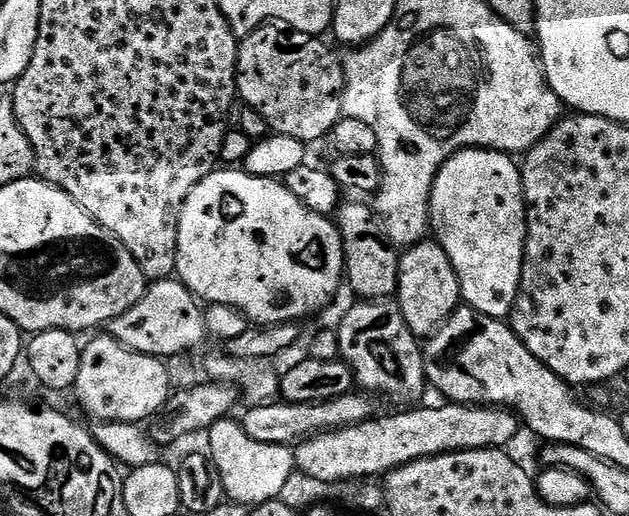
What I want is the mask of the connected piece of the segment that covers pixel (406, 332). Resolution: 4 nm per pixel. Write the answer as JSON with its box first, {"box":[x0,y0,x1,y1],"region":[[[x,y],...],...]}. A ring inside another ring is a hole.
{"box":[338,300,426,403],"region":[[[395,300],[355,302],[357,305],[338,324],[340,357],[352,369],[355,384],[365,394],[389,393],[404,403],[416,403],[426,390],[424,351],[421,342],[404,322]]]}

